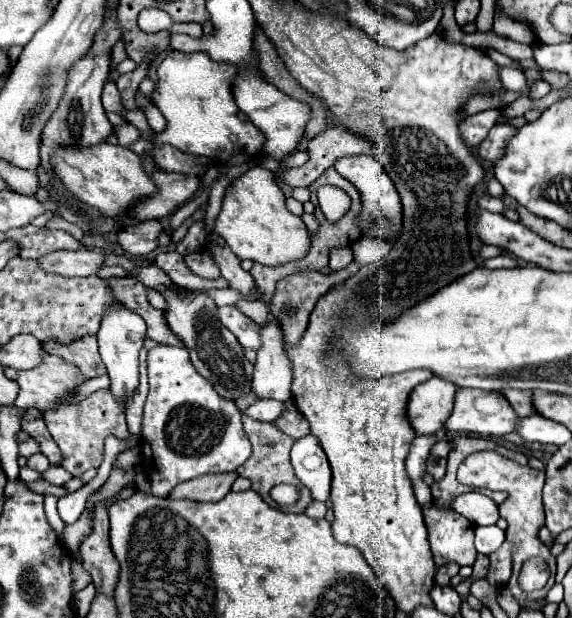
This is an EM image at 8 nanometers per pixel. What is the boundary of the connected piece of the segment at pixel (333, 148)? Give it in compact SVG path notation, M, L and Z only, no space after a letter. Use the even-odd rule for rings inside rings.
M330 126L324 134L308 142L308 162L300 168L288 168L282 172L282 182L290 188L310 186L320 174L324 174L336 158L340 156L356 156L356 154L372 154L372 144L344 128Z

